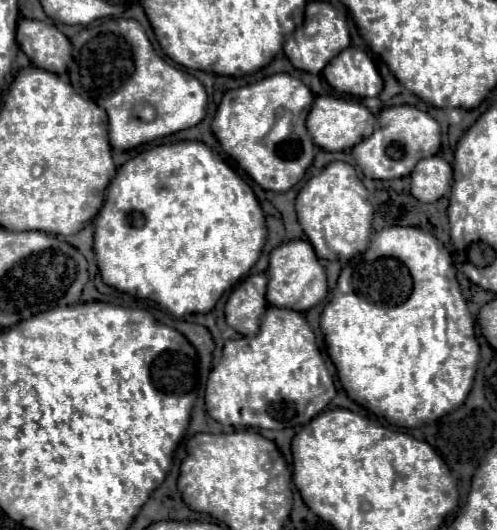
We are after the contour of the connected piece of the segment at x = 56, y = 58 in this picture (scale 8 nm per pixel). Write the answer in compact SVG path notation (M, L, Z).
M21 18L17 42L37 68L53 74L65 74L71 62L71 42L53 24Z

